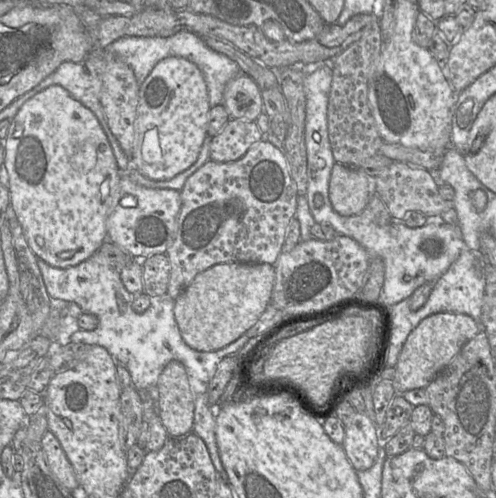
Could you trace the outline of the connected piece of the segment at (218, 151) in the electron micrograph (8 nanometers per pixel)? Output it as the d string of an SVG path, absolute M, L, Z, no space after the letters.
M229 119L223 129L211 139L209 160L218 163L237 161L262 139L264 134L255 121Z

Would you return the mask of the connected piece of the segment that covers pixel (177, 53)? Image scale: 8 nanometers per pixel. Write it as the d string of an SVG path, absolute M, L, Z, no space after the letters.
M181 30L169 37L125 36L112 42L105 49L125 62L134 72L138 85L142 84L154 66L167 57L182 57L193 62L202 72L208 89L210 107L223 104L227 83L241 72L238 65L227 56L210 49L199 35Z

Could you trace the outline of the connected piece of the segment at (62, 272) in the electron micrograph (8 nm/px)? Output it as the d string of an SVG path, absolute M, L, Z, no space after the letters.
M96 252L88 260L73 267L55 268L40 259L37 259L37 265L47 292L53 300L76 303L82 312L91 313L99 319L96 329L78 330L71 336L71 341L106 348L118 364L127 368L136 390L155 389L159 376L170 361L177 360L184 365L194 400L192 432L205 442L218 477L227 481L216 442L216 406L209 403L208 389L219 362L227 356L237 354L247 343L241 342L245 337L216 351L202 352L192 349L184 342L175 320L175 299L167 293L154 296L150 298L150 307L144 313L134 312L133 294L126 290L119 272L111 267L100 253Z

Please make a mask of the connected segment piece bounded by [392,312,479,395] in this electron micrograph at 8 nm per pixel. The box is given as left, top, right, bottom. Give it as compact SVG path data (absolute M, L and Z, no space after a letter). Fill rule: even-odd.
M442 312L423 319L409 334L399 354L392 381L395 395L426 388L478 332L479 325L465 314Z

